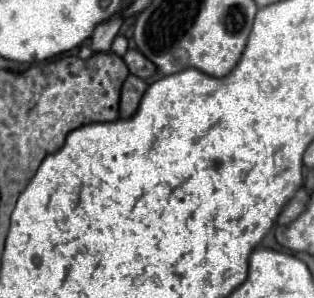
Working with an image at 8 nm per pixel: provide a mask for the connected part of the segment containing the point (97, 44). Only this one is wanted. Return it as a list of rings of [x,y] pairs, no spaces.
[[[113,16],[113,20],[109,20],[109,24],[99,24],[97,32],[93,32],[93,36],[91,36],[91,50],[93,52],[109,52],[111,42],[119,32],[121,22],[123,22],[123,16]]]

